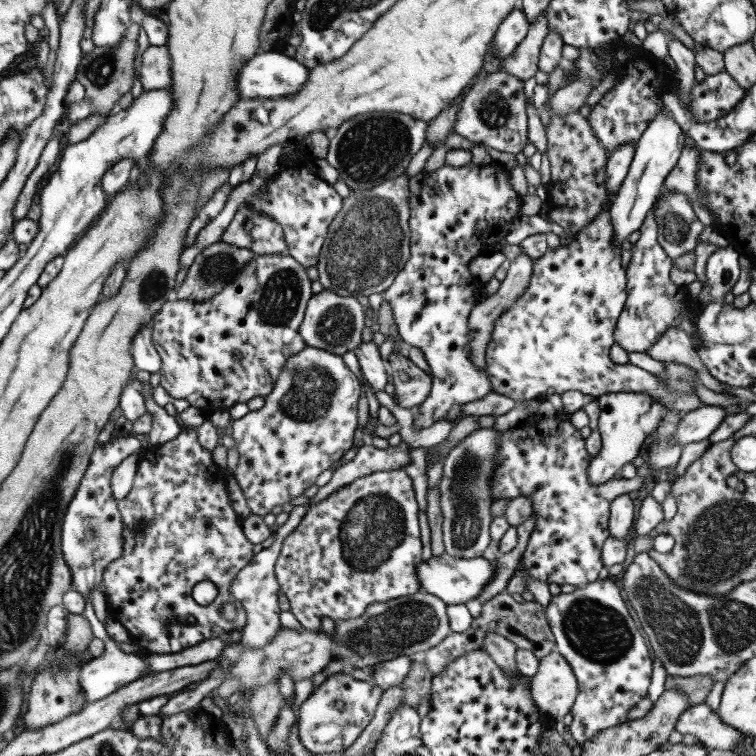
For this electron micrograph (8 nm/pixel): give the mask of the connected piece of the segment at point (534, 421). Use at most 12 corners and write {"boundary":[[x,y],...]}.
{"boundary":[[568,413],[503,431],[490,491],[532,499],[506,592],[599,579],[616,496]]}

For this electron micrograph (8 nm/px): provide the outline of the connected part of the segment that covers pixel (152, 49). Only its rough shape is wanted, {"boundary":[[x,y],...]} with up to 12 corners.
{"boundary":[[167,45],[144,50],[138,80],[146,92],[172,83]]}

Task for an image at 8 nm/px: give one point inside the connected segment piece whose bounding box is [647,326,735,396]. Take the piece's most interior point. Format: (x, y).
(675, 345)

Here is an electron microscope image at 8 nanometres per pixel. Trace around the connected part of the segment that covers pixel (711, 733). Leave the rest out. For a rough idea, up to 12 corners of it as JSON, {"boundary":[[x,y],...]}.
{"boundary":[[705,702],[692,704],[674,728],[709,749],[736,750],[746,734]]}

